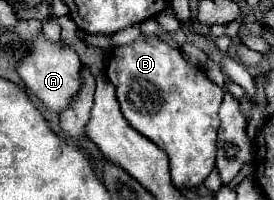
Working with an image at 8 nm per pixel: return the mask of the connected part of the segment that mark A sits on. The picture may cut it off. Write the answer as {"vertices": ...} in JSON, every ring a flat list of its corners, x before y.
{"vertices":[[40,35,40,39,36,39,36,43,32,43,32,51,18,63,18,75,22,77,26,89,36,95,46,109,60,113,64,111,72,99,76,97,76,93,82,87,82,63,78,59,78,55,68,47,68,45,56,45,50,43,44,35]]}

